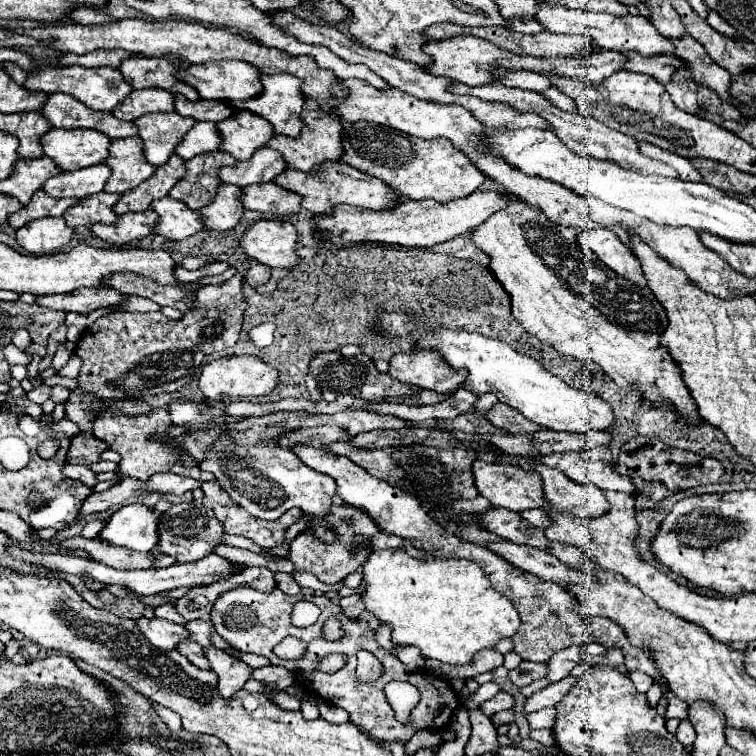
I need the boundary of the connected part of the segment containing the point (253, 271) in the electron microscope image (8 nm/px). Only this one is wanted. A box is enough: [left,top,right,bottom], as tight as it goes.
[245,261,271,289]

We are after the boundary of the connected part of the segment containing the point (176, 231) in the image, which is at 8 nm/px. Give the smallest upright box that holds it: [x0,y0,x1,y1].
[151,197,205,241]

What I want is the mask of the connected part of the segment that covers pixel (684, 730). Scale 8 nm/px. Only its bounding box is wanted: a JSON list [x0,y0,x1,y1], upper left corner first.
[675,721,695,745]

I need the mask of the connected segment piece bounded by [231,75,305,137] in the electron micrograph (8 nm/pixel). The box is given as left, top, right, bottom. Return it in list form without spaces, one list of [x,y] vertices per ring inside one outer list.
[[[263,75],[263,93],[249,101],[231,103],[237,109],[249,109],[255,115],[267,119],[277,135],[297,137],[303,129],[301,109],[305,95],[301,91],[303,81],[291,75]]]

